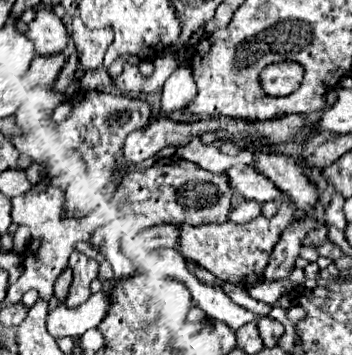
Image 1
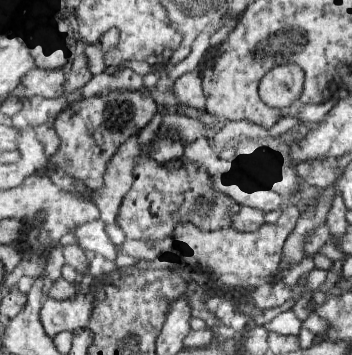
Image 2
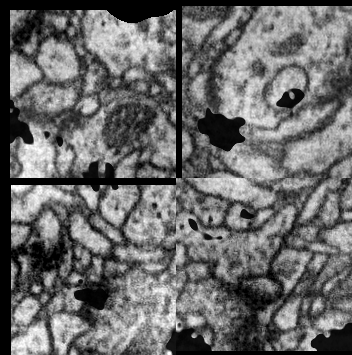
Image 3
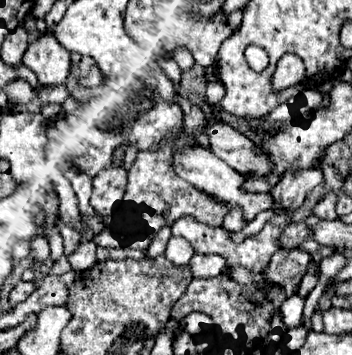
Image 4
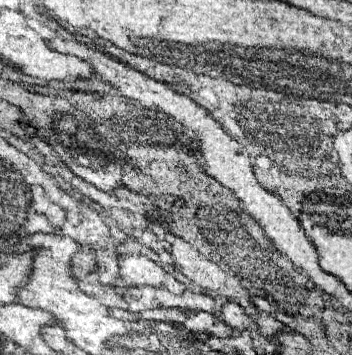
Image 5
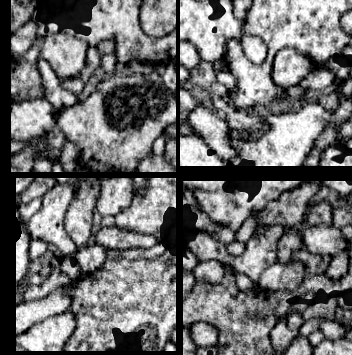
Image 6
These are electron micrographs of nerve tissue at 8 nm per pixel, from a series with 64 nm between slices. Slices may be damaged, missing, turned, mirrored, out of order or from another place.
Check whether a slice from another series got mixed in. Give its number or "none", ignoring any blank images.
5

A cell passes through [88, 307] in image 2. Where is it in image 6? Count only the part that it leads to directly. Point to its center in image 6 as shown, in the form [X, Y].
[46, 340]

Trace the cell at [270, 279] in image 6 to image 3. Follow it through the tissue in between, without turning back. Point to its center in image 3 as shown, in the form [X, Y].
[289, 268]

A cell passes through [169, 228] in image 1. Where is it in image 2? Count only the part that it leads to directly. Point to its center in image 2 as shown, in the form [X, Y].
[148, 251]

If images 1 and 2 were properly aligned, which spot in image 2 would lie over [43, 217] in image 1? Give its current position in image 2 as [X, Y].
[33, 209]

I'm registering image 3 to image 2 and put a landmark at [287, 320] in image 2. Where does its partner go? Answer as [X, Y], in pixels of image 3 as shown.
[287, 315]

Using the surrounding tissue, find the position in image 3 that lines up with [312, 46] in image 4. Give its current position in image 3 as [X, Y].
[314, 58]

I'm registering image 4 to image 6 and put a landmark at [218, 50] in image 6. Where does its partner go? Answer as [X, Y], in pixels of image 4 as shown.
[218, 56]

